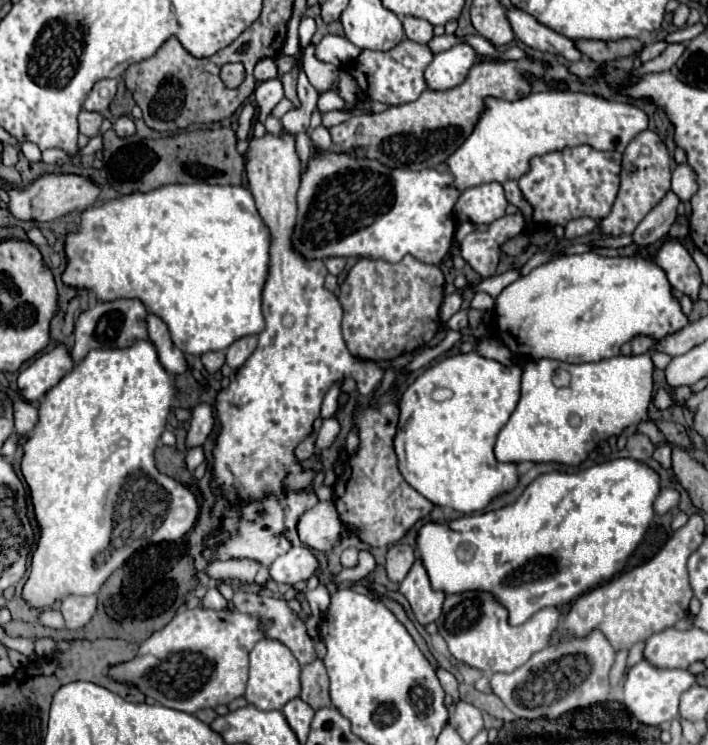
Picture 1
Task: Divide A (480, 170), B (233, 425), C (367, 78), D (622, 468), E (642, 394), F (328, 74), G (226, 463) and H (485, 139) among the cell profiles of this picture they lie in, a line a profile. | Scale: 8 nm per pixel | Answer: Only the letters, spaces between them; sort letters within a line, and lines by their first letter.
A H
B G
C
D
E
F

